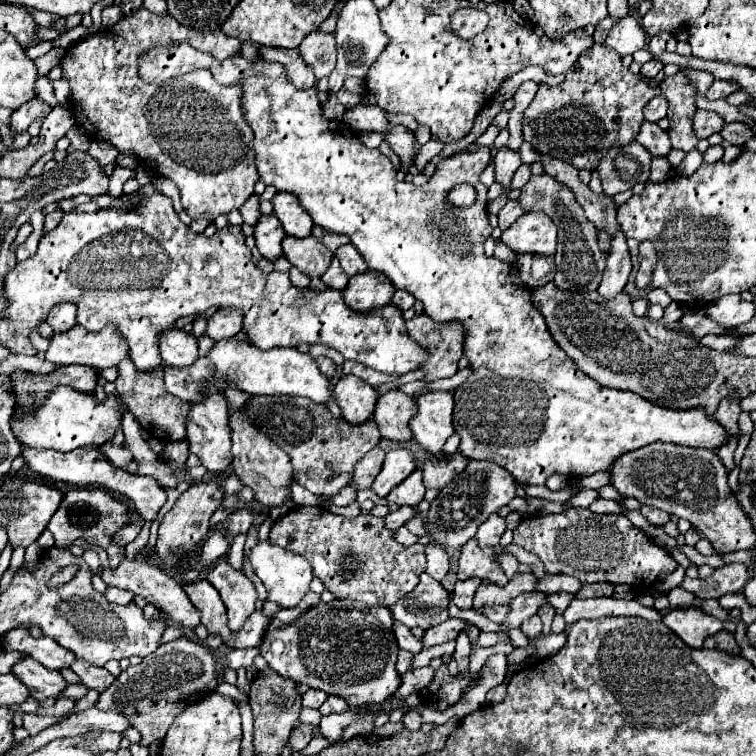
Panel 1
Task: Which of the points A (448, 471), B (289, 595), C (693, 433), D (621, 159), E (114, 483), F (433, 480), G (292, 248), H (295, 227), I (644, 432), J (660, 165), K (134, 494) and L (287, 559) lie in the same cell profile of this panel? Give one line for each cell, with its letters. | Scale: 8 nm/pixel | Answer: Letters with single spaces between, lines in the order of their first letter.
A F
B L
C I
D
E K
G
H
J

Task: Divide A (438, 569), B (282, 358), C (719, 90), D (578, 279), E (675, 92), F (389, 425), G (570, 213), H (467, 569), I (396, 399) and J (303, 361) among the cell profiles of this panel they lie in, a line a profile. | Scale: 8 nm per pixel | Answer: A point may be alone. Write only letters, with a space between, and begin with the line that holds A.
A
B J
C
D G
E
F I
H

